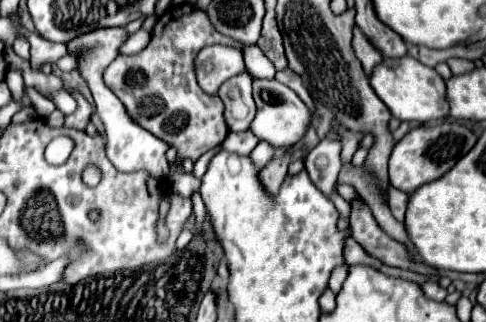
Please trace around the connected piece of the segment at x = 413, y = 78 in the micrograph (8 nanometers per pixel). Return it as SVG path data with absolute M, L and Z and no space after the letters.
M410 55L398 57L398 59L388 59L384 57L382 63L378 63L370 75L370 85L374 93L382 99L382 103L390 109L392 117L398 121L418 121L418 123L428 123L428 121L438 121L448 115L448 103L444 103L444 91L446 85L442 77L416 61Z

